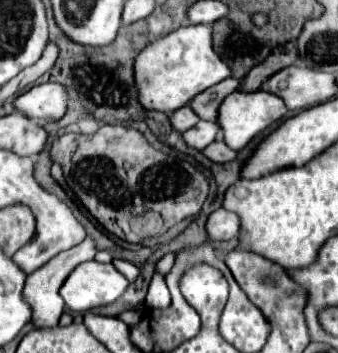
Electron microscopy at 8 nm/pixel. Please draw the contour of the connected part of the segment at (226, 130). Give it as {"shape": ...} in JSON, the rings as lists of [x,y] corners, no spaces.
{"shape":[[[237,90],[231,96],[227,96],[227,100],[223,100],[223,104],[219,106],[219,116],[217,116],[219,138],[223,138],[223,142],[229,148],[239,150],[255,134],[259,134],[269,124],[273,124],[275,120],[279,120],[281,116],[285,116],[285,112],[287,112],[287,106],[275,94],[267,94],[267,92],[261,92],[261,90],[259,92],[241,92],[241,90]]]}

